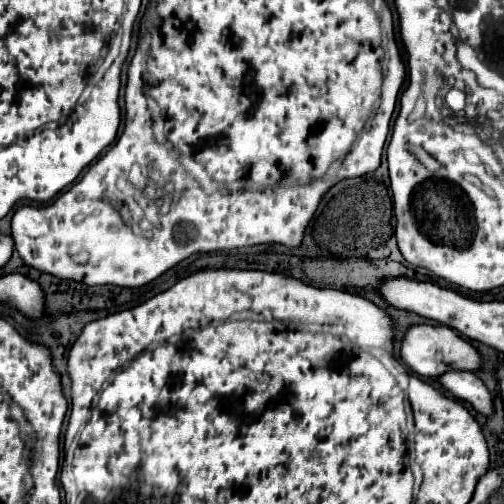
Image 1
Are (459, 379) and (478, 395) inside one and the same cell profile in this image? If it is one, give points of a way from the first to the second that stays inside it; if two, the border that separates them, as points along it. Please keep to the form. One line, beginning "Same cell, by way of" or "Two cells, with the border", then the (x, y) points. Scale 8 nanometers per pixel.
Same cell, by way of (468, 389)

